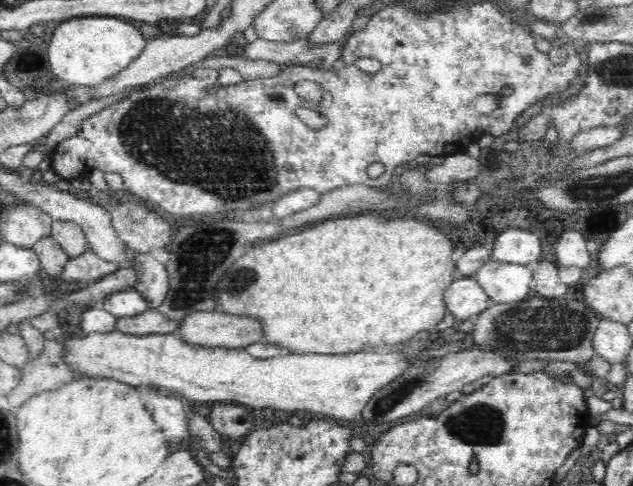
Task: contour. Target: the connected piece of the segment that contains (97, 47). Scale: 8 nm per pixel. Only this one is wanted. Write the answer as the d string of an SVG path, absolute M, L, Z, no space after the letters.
M113 17L72 18L60 21L55 27L47 47L50 71L54 77L66 85L94 85L132 63L145 48L147 39L144 39L138 29L124 20Z

